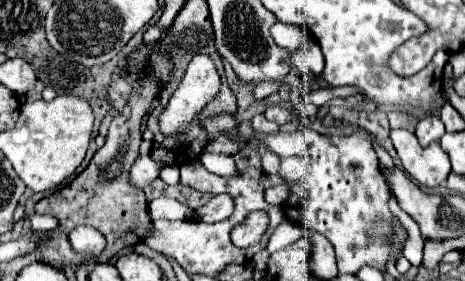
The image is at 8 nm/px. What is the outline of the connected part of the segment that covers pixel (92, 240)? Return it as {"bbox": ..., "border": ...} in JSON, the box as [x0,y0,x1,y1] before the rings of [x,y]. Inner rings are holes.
{"bbox":[67,226,105,256],"border":[[[87,226],[73,228],[73,232],[69,232],[67,238],[73,249],[80,254],[97,256],[105,248],[105,238],[95,228],[87,228]],[[85,230],[89,234],[85,234]]]}

